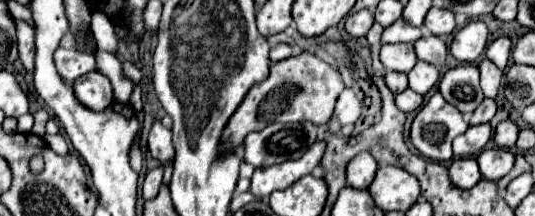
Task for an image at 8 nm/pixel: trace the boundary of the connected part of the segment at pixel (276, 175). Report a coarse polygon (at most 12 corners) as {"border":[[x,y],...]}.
{"border":[[325,141],[301,159],[255,169],[251,193],[269,197],[319,165]]}

